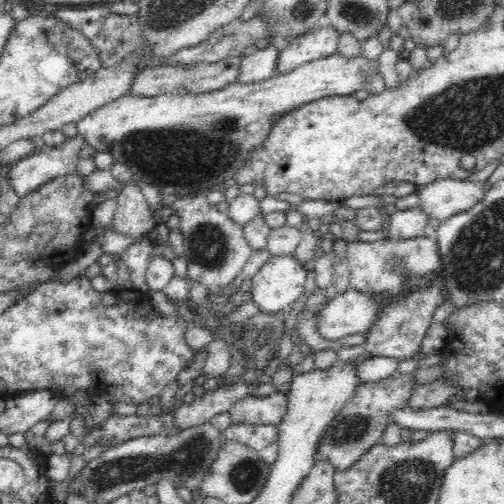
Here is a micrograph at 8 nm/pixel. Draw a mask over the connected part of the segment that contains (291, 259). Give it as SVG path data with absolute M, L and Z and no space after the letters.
M294 255L273 256L251 278L251 300L258 312L274 314L290 307L304 294L306 274Z

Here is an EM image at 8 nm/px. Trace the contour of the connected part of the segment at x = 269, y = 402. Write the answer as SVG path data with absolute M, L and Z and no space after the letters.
M276 392L270 396L250 396L246 400L240 400L229 412L232 422L278 425L288 412L287 406L288 394Z

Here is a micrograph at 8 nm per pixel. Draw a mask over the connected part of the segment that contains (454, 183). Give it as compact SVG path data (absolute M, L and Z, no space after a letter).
M464 179L436 180L418 187L419 206L428 219L438 224L472 208L484 196L486 188L482 182L467 182Z

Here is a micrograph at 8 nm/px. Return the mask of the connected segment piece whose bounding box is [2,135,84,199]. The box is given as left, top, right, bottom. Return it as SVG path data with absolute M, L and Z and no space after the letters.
M76 135L59 147L38 150L7 167L3 176L14 189L16 196L26 196L43 184L56 181L75 170L78 162L78 151L84 144L84 137Z

